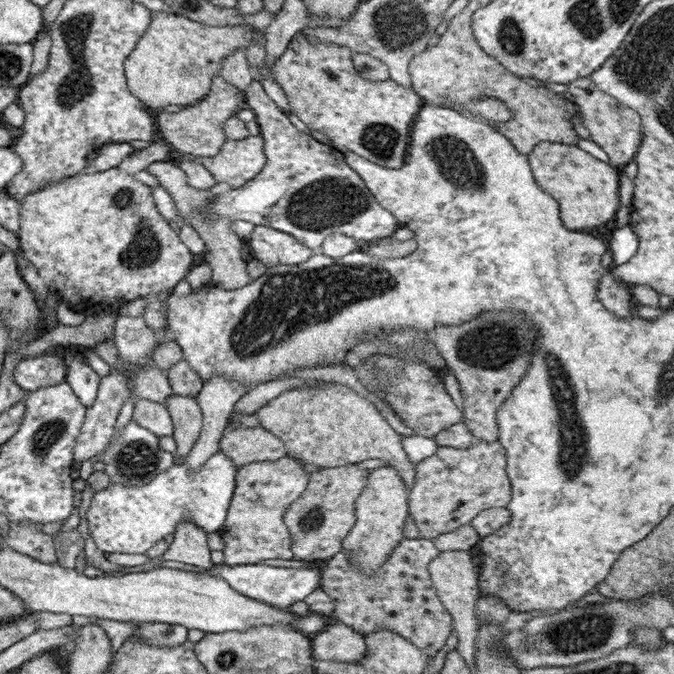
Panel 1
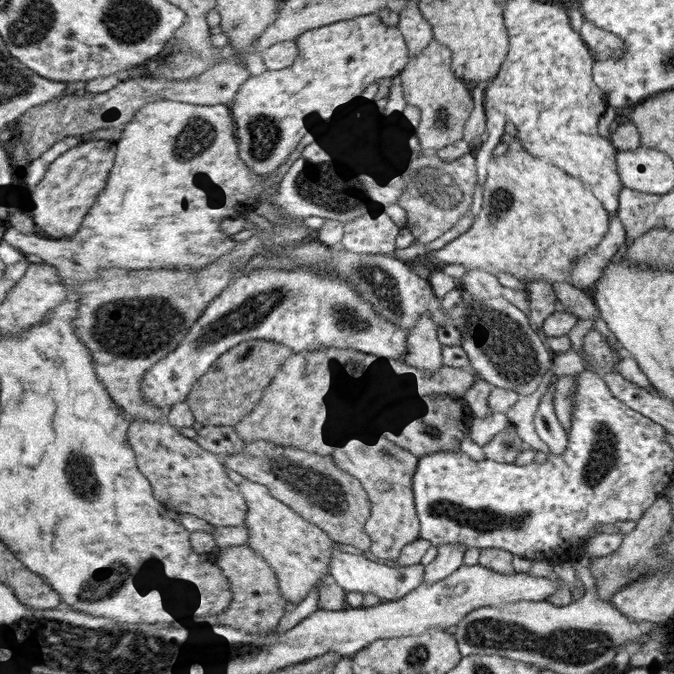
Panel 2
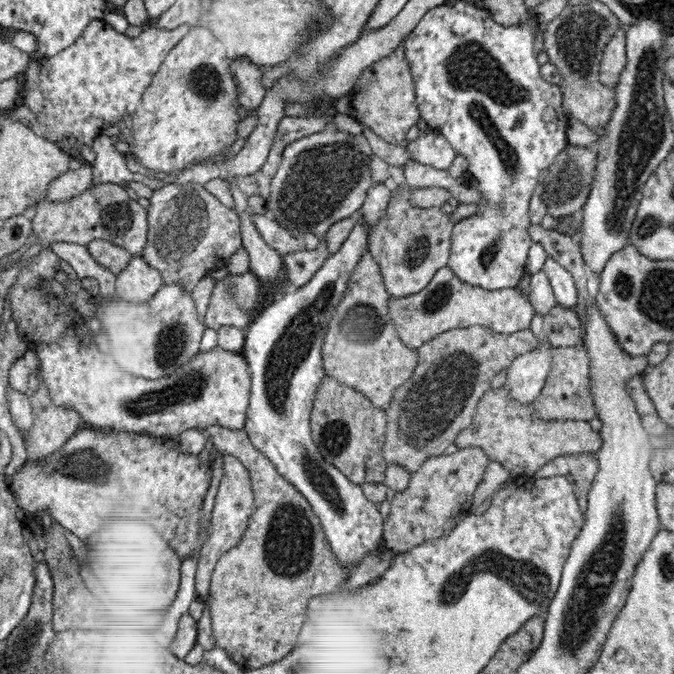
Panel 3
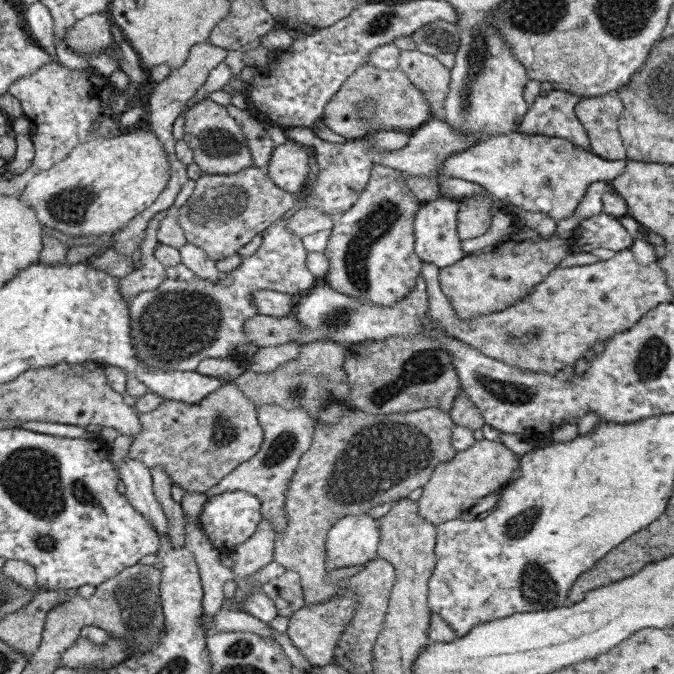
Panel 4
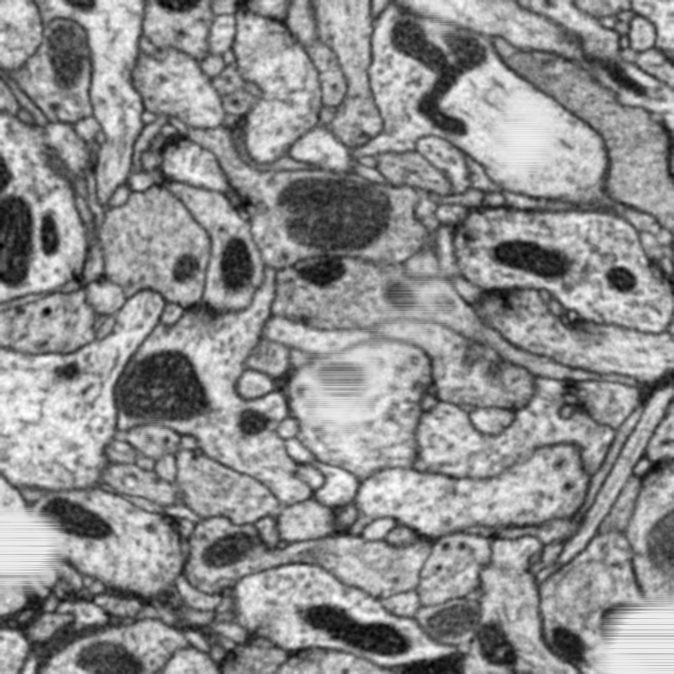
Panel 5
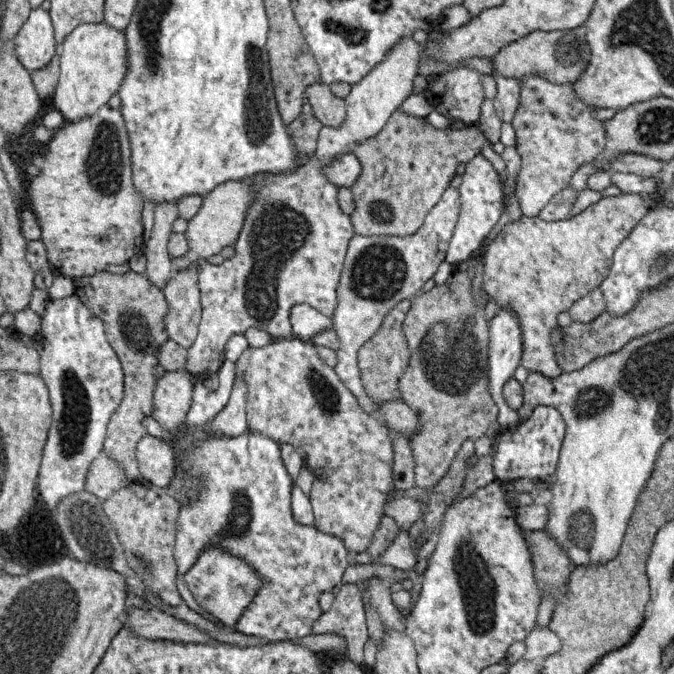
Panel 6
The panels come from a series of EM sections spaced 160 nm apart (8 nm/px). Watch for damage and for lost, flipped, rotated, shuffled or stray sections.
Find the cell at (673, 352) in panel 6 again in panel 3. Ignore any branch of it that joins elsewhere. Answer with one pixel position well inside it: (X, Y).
(410, 642)

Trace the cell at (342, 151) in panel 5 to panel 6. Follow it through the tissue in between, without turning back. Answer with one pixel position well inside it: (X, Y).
(506, 349)

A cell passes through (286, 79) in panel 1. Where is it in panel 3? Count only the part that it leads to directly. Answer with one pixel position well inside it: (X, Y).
(214, 387)

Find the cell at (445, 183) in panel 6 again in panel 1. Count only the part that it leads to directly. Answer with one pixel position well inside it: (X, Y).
(247, 445)

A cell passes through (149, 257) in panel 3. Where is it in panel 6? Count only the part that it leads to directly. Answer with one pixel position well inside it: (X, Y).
(183, 295)

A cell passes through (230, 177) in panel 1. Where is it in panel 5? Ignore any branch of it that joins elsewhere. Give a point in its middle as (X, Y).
(307, 520)

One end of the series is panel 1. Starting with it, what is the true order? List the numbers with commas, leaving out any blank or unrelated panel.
1, 2, 3, 4, 5, 6

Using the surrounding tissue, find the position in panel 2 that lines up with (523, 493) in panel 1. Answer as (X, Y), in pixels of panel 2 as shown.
(124, 488)

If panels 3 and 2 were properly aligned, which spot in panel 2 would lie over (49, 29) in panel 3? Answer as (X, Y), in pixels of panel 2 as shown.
(599, 42)

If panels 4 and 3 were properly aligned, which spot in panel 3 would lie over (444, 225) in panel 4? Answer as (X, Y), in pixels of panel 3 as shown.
(183, 458)

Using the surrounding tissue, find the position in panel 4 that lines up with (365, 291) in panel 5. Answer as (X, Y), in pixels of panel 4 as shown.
(402, 369)

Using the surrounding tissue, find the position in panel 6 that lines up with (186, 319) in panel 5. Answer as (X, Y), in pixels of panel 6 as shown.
(335, 223)

